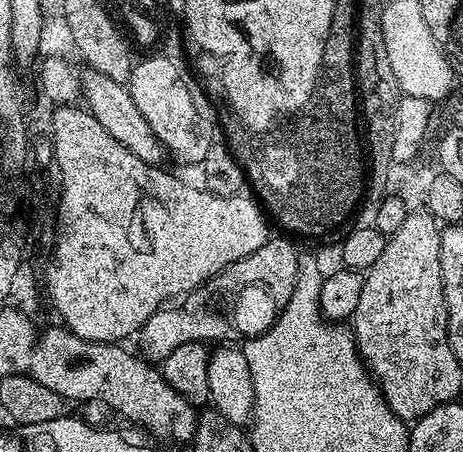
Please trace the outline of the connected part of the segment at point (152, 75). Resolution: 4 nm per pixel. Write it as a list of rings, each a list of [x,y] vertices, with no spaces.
[[[146,57],[131,68],[128,88],[140,115],[144,115],[167,154],[197,166],[208,155],[208,147],[216,143],[216,109],[210,106],[198,77],[183,65],[170,57]]]

